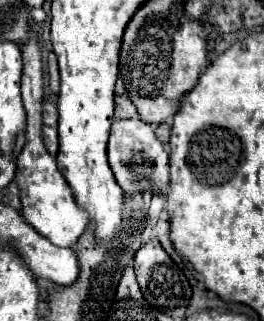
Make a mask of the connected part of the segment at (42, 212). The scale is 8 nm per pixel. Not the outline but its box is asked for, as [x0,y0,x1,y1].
[16,26,88,248]

